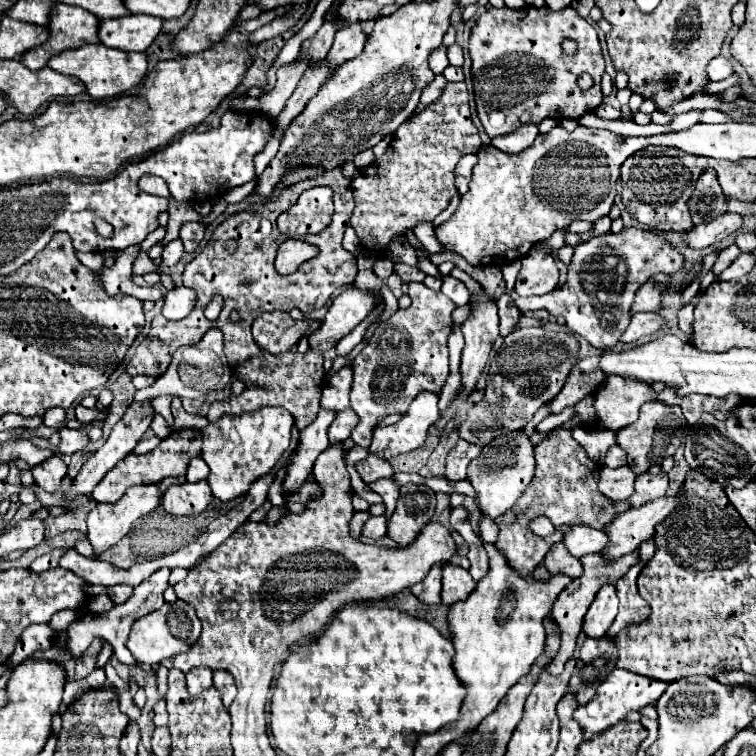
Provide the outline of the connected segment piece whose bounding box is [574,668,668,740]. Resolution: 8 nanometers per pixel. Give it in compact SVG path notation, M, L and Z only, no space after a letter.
M616 668L598 688L596 688L596 694L594 698L580 706L578 712L574 712L578 724L582 724L582 728L586 728L586 740L588 738L594 738L596 734L600 734L602 730L618 724L624 714L628 710L640 710L644 708L646 704L654 704L662 694L664 690L668 688L668 684L664 680L654 680L654 678L648 678L648 676L638 676L634 672L628 672L628 670L622 670L622 668Z

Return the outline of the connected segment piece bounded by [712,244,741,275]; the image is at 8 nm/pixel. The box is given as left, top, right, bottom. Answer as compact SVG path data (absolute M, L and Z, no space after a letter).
M732 244L732 246L728 246L728 248L724 248L722 250L722 254L718 256L718 260L716 260L716 264L712 267L712 271L715 275L718 275L724 270L724 268L728 268L738 256L740 256L741 251L736 244Z

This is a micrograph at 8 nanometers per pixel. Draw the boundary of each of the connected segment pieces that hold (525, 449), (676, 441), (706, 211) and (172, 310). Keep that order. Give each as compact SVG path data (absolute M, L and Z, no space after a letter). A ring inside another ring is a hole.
M512 432L500 438L494 438L486 444L478 458L470 460L468 464L468 482L476 490L476 502L484 516L496 520L502 512L510 510L518 496L522 496L526 484L534 476L534 452L528 436L522 432Z
M648 401L641 406L639 418L634 424L628 424L618 432L618 446L622 450L626 450L628 464L634 464L634 468L638 468L638 474L642 474L648 470L648 466L652 462L660 462L664 458L674 456L676 448L680 446L682 429L686 428L687 423L679 406L664 405L659 401ZM674 420L679 420L678 426L685 425L686 427L676 427L677 422L675 423ZM678 430L680 430L680 436L676 436ZM673 434L674 436L672 436Z
M706 168L698 178L696 190L690 198L690 212L694 224L704 224L726 212L726 198L722 196L716 172Z
M180 286L180 288L170 290L164 300L166 302L164 302L164 308L162 308L162 316L168 318L168 320L182 320L194 308L196 296L194 296L194 290Z

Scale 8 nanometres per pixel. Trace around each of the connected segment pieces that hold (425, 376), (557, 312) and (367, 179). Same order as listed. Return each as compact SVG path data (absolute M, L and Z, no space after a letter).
M410 282L410 308L398 310L392 318L378 326L366 348L352 362L354 384L350 406L360 422L352 432L356 446L368 448L374 426L388 414L404 414L420 390L442 390L448 376L448 334L454 326L452 306L442 292L426 288L422 282Z
M624 228L618 234L606 232L580 242L574 248L568 276L562 286L534 298L522 298L514 292L514 302L520 310L544 308L550 316L562 316L572 334L584 336L598 350L614 348L620 342L626 324L630 324L630 308L636 290L656 272L674 274L682 270L682 266L684 256L670 240L642 228Z
M448 82L438 100L398 128L380 160L356 170L352 180L356 202L352 228L362 246L382 252L396 234L404 234L404 230L412 228L416 222L434 220L458 192L454 186L456 162L466 154L476 154L480 146L478 128L470 118L466 84Z

